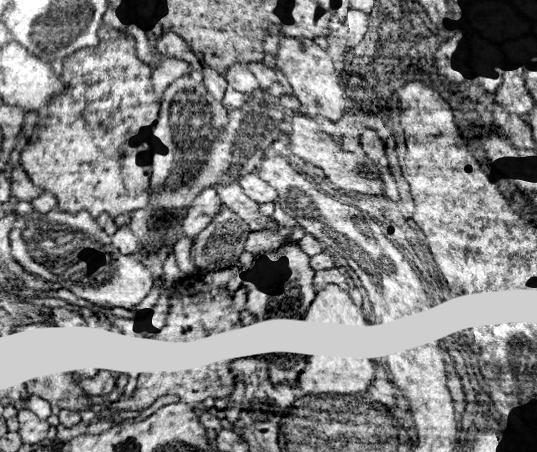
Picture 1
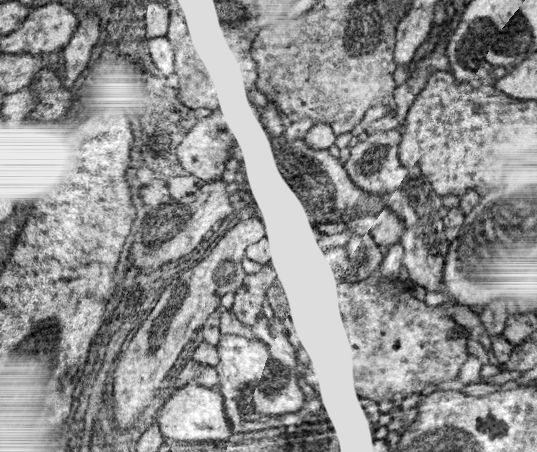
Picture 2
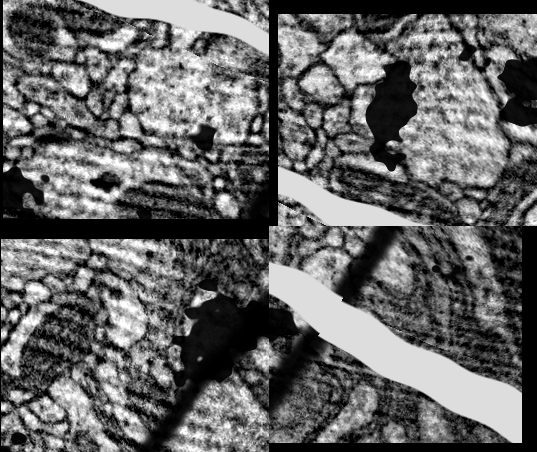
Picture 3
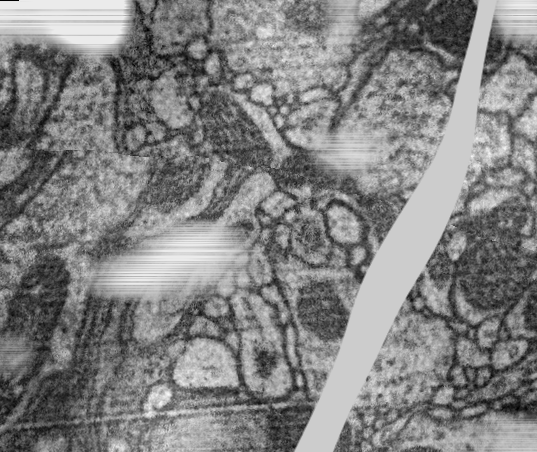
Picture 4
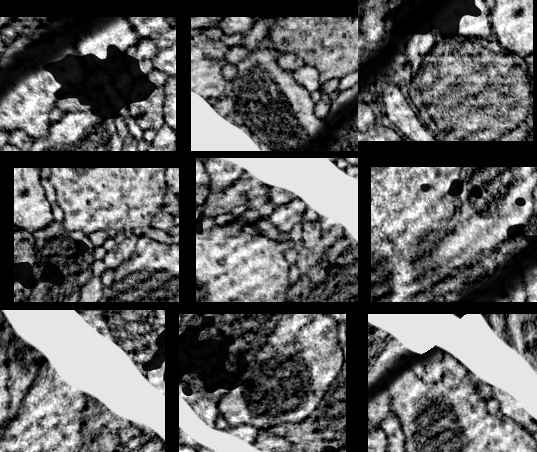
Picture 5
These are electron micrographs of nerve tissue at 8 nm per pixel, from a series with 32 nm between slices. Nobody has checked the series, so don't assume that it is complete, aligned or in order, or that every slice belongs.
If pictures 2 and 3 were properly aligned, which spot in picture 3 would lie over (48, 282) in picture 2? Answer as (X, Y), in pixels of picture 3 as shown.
(238, 445)

